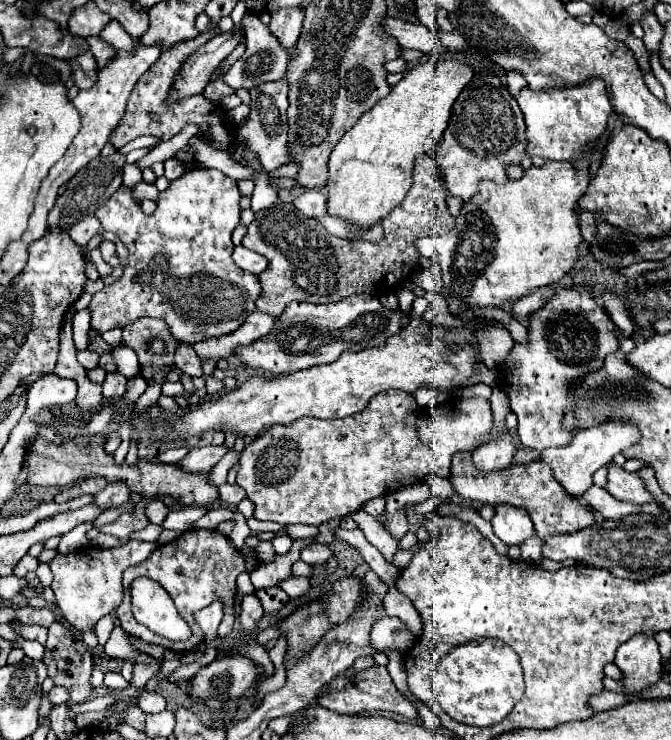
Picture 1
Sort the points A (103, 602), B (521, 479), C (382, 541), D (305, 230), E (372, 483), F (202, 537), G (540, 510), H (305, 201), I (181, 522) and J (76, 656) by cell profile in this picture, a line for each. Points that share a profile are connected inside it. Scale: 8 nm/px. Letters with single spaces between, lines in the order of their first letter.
A
B G
C
D
E
F
H
I
J

